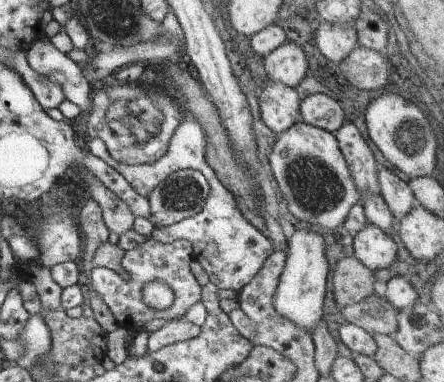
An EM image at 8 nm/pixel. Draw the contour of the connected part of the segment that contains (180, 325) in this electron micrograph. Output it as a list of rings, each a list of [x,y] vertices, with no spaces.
[[[185,319],[168,320],[161,329],[149,333],[147,351],[151,353],[172,343],[189,341],[197,337],[200,331],[198,325],[193,325]]]

